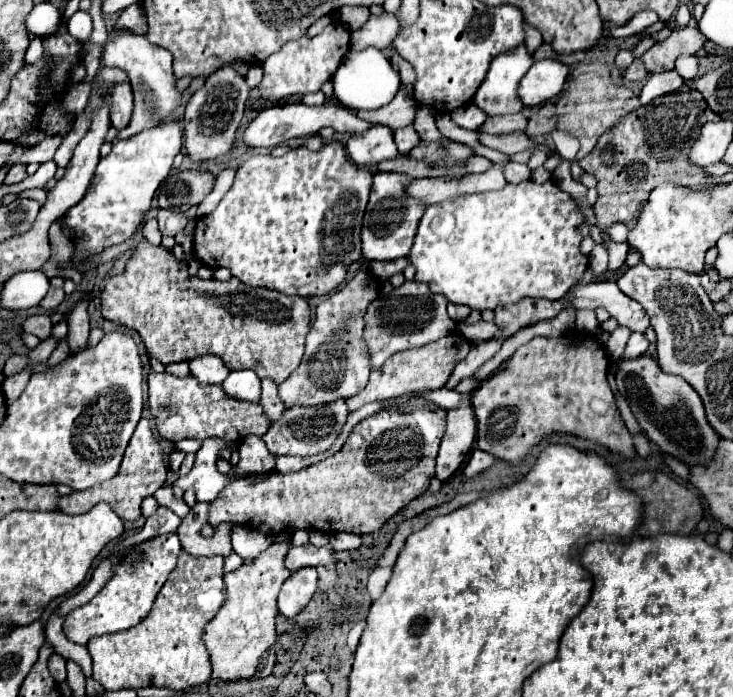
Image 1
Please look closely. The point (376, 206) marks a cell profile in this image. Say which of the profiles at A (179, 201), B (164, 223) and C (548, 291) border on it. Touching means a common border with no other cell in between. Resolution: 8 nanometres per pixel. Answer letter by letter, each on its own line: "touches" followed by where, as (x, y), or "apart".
A: apart
B: apart
C: touches (416, 231)

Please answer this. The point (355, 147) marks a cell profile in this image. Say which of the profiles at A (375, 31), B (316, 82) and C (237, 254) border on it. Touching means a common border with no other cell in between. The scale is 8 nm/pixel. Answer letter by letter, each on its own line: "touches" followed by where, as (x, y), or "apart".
A: apart
B: apart
C: touches (353, 161)

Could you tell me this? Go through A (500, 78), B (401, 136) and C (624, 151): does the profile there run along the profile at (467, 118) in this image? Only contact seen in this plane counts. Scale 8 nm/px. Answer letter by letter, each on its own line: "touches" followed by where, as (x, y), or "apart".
A: touches (480, 108)
B: apart
C: apart

